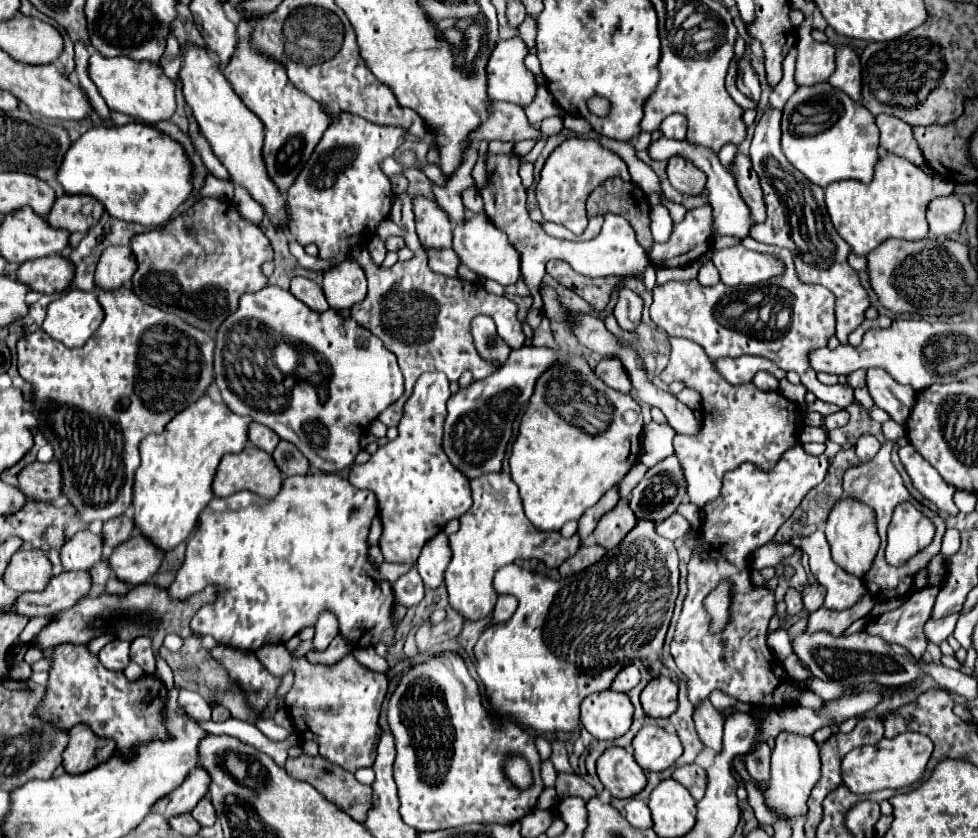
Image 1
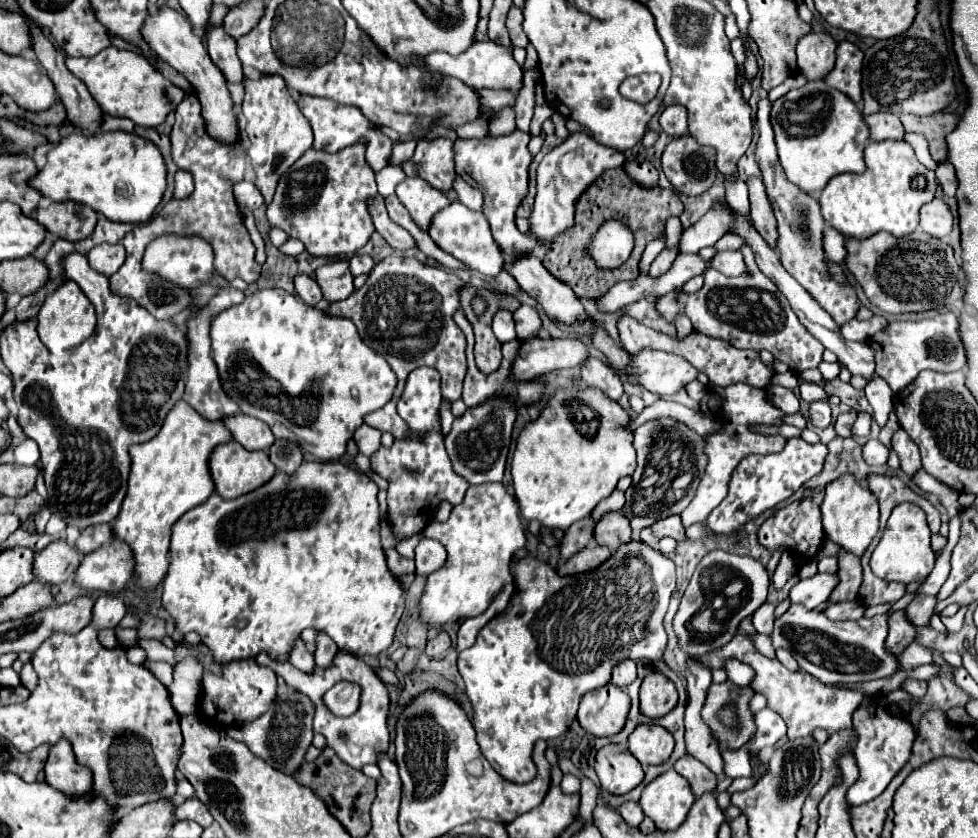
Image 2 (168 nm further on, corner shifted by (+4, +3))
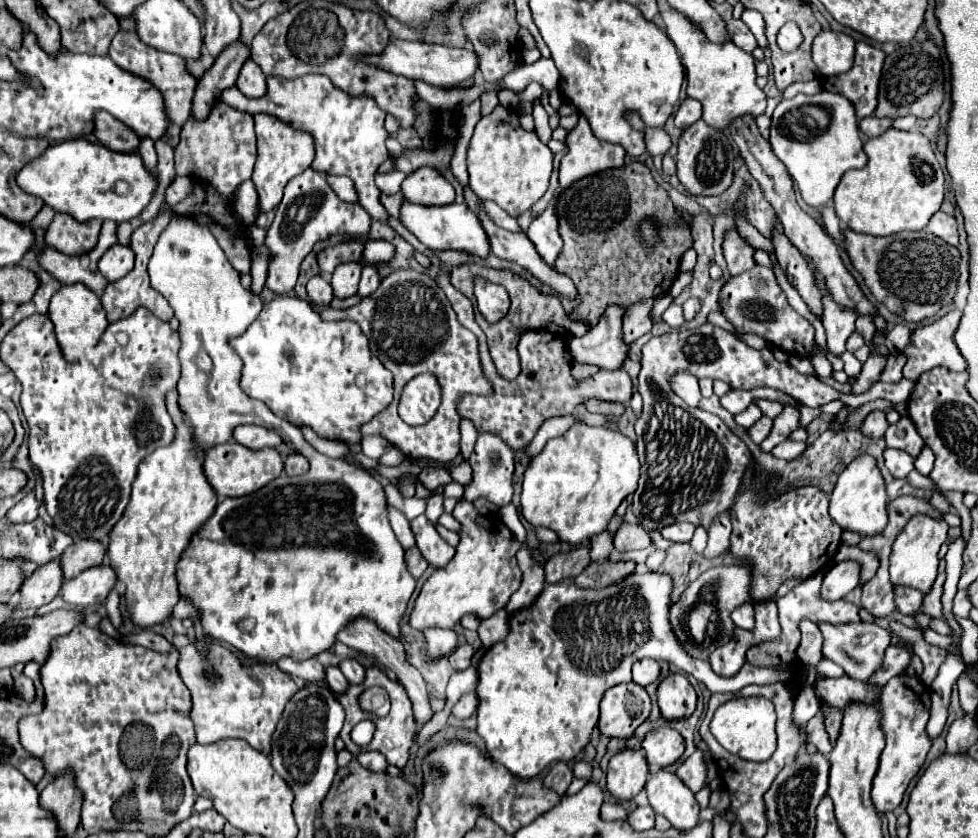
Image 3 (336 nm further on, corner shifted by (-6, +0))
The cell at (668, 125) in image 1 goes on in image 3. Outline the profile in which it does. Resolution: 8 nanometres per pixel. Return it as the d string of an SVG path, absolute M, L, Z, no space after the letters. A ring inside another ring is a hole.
M686 97L674 115L674 123L678 129L686 129L692 123L696 123L700 117L702 117L702 105L696 99Z

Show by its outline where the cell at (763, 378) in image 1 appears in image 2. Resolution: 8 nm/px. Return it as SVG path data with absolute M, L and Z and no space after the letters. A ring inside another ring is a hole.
M790 370L783 374L776 373L771 379L769 386L780 385L789 389L794 389L798 384L797 374L793 374Z

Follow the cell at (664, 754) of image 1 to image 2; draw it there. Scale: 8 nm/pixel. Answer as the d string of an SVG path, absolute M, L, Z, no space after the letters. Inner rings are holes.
M640 724L630 734L630 752L640 764L662 764L674 748L672 734L660 724Z

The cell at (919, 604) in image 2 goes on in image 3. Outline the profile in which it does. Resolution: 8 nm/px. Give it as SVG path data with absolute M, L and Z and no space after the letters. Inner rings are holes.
M898 585L894 587L894 603L900 613L916 615L916 611L922 605L922 599L924 599L924 595L920 591L914 591L910 587L898 587Z

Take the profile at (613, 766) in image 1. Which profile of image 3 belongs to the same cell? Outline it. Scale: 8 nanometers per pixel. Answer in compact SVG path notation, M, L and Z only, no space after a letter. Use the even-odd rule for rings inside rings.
M622 749L618 751L606 771L608 791L618 801L634 799L646 785L648 779L648 763L644 751L636 749Z

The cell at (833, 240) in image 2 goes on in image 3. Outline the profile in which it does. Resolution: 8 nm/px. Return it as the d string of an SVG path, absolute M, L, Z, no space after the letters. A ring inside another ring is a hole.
M826 205L822 209L822 219L824 219L824 225L826 225L828 233L834 239L840 239L840 219L838 219L838 215L836 215L836 211L834 211L832 205Z

